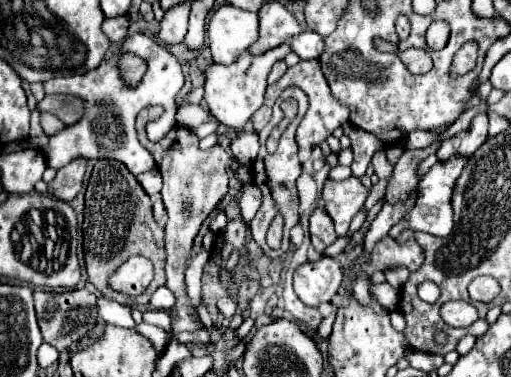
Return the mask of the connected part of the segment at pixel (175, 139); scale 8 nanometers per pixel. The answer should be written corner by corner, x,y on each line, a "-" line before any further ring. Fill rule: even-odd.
175,126
161,142
157,142
161,154
153,154
159,172
163,176
163,204
169,214
167,226
165,226
165,252
167,252
167,282
165,286
175,294
177,302
171,308
171,332
173,336
183,342
201,342
201,344
211,344
211,330
203,326
199,320
195,320
195,310
193,304
187,296
185,288
185,268
187,260
191,258
191,248
193,248
193,238
197,236
203,220
209,216
209,212
215,210
219,200
227,194
227,166
231,162
229,154
217,144
209,150
199,150
199,140
183,126

